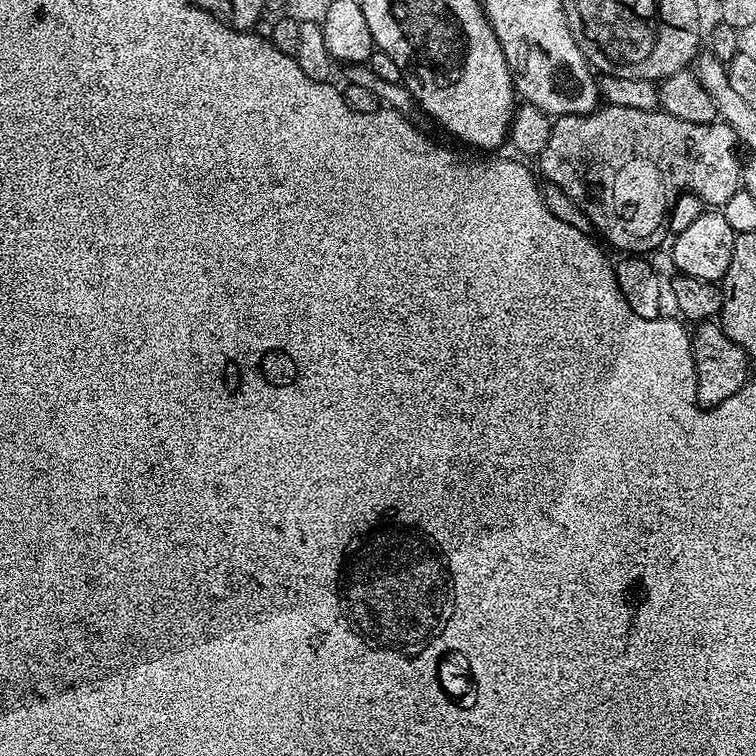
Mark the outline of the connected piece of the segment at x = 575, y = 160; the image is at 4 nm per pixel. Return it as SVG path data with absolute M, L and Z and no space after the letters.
M605 103L598 106L592 112L586 114L570 114L569 116L558 116L552 121L550 130L550 142L546 142L546 150L542 150L538 157L540 168L544 171L543 179L549 184L558 186L562 194L567 194L570 202L574 202L590 218L593 229L601 232L610 243L624 254L648 254L651 248L656 248L666 237L666 213L676 201L677 196L692 192L698 198L704 200L708 206L723 206L728 199L742 188L742 156L736 153L738 149L737 136L731 126L723 122L713 122L708 124L695 124L694 122L683 121L682 118L671 116L668 112L657 110L632 110L630 106L614 106Z

